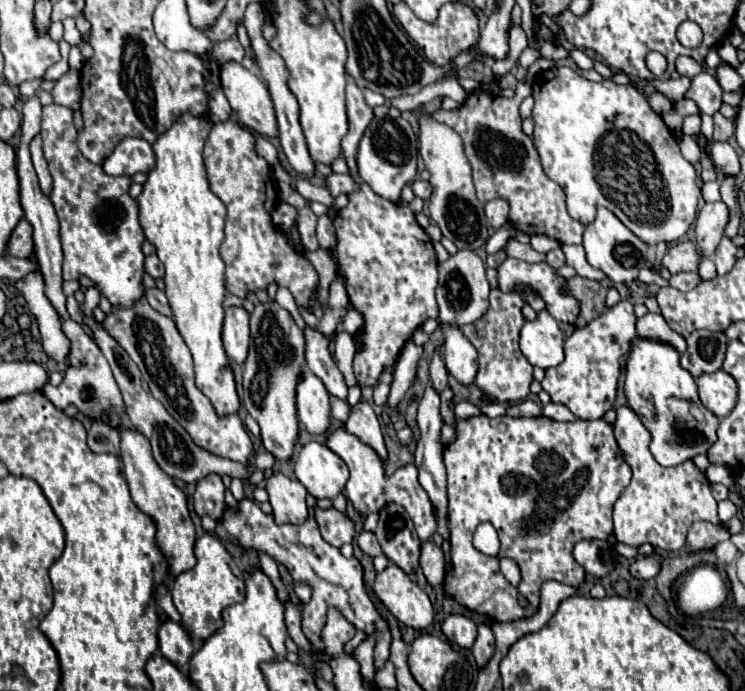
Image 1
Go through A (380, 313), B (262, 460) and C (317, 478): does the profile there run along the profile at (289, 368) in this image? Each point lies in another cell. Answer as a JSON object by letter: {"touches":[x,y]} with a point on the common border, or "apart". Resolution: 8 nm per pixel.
{"A":"apart","B":{"touches":[271,455]},"C":{"touches":[294,455]}}

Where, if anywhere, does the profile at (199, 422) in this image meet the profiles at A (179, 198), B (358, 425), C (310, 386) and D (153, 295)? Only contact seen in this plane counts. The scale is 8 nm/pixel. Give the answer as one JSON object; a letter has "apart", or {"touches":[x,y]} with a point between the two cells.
{"A":{"touches":[194,372]},"B":"apart","C":"apart","D":{"touches":[155,309]}}

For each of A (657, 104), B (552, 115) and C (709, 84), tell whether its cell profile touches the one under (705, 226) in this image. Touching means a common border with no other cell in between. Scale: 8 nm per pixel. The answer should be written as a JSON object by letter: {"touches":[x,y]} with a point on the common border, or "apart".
{"A":"apart","B":{"touches":[696,213]},"C":"apart"}

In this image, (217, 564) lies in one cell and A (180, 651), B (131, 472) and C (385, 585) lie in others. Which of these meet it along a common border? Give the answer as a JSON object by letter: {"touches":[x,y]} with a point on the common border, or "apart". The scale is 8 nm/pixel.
{"A":{"touches":[188,636]},"B":{"touches":[193,555]},"C":"apart"}

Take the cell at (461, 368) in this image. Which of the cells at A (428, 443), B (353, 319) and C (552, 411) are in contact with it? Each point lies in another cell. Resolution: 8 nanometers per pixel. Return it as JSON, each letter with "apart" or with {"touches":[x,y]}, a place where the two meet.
{"A":"apart","B":"apart","C":"apart"}

